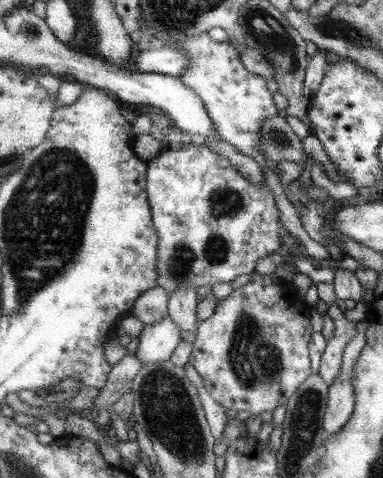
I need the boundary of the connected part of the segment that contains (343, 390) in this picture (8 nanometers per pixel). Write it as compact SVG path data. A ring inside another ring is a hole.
M336 381L329 386L324 430L333 435L344 426L355 409L355 390L348 381Z

